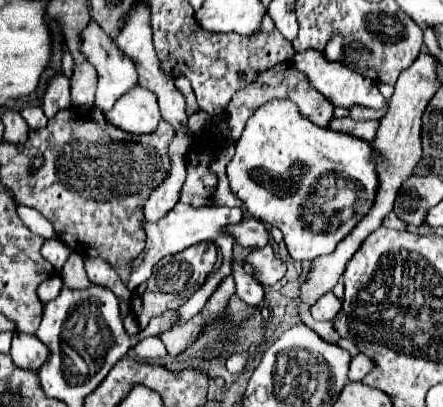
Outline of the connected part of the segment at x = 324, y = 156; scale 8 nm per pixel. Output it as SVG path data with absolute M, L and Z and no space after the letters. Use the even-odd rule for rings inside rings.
M275 99L261 105L247 121L241 137L235 141L235 155L227 165L227 177L233 193L243 201L245 209L255 219L263 219L267 225L283 231L289 255L297 261L311 261L319 255L331 253L335 245L353 231L359 219L367 215L371 203L375 203L375 191L379 189L375 157L377 155L371 143L313 125L309 119L299 115L295 103ZM333 173L359 181L365 191L363 203L355 207L353 215L335 229L313 231L311 223L303 221L299 211L299 189L305 189L309 183L317 183L321 177Z

